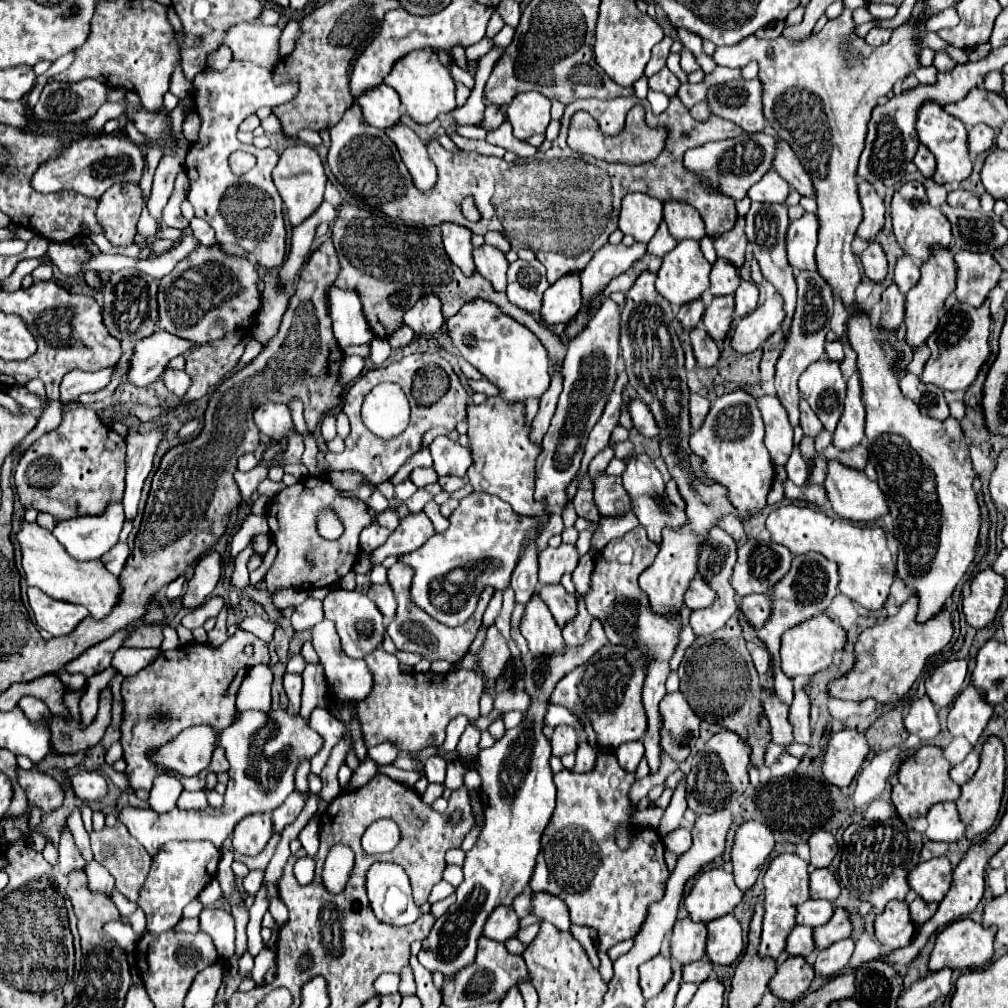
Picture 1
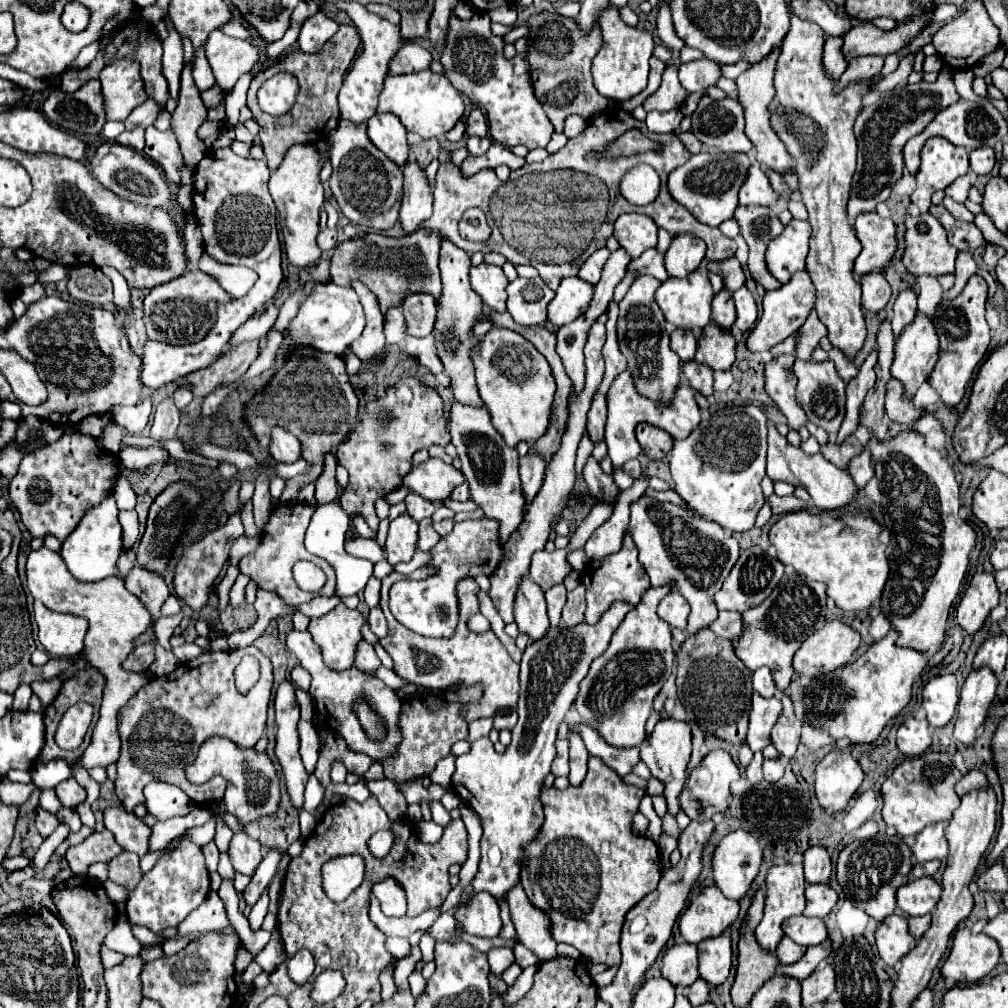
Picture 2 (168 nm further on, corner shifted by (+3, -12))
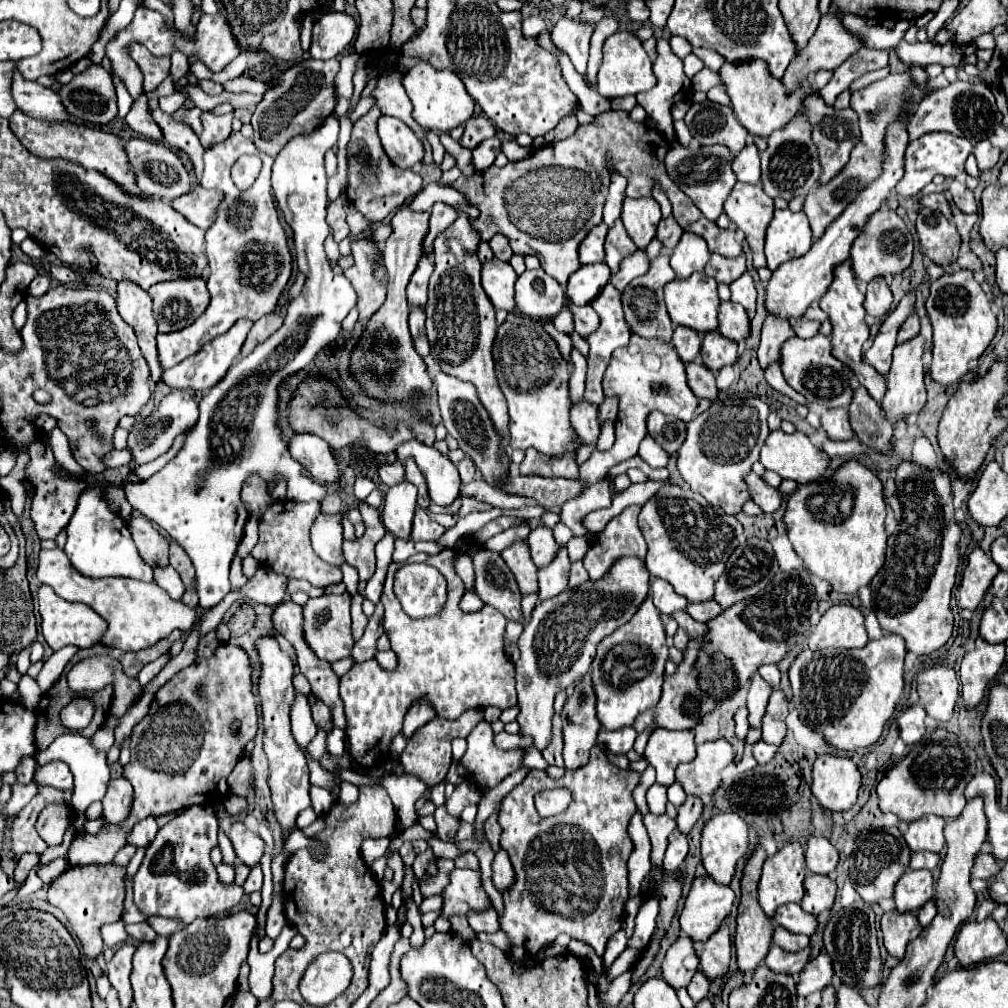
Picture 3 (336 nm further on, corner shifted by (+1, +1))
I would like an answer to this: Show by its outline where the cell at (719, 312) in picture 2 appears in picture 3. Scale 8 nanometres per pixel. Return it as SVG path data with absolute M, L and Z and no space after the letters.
M724 301L720 305L720 315L718 315L720 327L718 331L730 339L730 341L744 341L750 335L750 319L744 311L744 307L740 307L738 303L732 301Z

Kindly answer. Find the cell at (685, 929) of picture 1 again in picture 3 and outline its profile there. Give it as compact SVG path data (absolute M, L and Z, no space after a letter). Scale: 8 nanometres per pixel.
M680 935L666 951L666 957L662 961L662 979L672 989L686 987L692 975L698 971L698 963L700 961L692 947L692 939L686 939L686 935Z

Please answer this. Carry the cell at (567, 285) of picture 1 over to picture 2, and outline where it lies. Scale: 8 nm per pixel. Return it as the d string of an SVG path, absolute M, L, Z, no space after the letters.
M564 278L556 290L556 296L548 304L548 322L556 328L576 320L586 312L592 300L592 284L580 278Z

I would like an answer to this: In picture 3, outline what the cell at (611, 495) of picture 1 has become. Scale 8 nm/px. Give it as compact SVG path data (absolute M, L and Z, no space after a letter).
M582 399L582 403L572 405L570 421L572 421L574 431L576 431L578 437L582 439L582 443L596 443L596 439L598 439L598 435L600 435L598 405L586 403L586 399Z

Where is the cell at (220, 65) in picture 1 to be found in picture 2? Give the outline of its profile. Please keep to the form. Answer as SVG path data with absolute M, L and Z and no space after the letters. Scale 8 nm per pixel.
M214 84L210 90L202 92L202 100L204 100L204 104L208 108L214 108L214 106L218 106L224 100L224 92L222 92L222 88L218 84Z

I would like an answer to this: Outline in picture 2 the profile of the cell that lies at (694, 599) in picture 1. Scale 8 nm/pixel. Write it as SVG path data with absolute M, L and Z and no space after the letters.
M672 592L672 594L668 594L658 604L658 614L670 626L680 628L680 630L686 630L686 622L688 622L688 602L684 600L684 596L680 596L680 592Z

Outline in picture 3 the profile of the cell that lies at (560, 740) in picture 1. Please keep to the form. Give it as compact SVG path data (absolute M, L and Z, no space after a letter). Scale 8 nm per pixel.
M556 715L556 717L554 717L554 723L552 723L552 741L550 741L550 745L542 751L544 759L548 761L548 765L564 767L562 747L564 747L564 741L562 741L562 721L560 721L560 717Z

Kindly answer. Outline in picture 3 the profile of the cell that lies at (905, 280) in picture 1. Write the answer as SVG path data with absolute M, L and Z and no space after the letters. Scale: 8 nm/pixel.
M914 313L912 317L908 317L908 321L900 327L898 331L898 343L904 343L904 341L910 341L914 339L914 335L920 333L920 321L918 321L918 315Z

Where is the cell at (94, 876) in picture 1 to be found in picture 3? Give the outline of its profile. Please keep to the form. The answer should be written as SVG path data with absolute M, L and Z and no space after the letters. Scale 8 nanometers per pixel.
M126 889L126 901L124 901L124 915L122 919L126 923L140 923L140 921L146 921L146 917L138 911L138 907L134 907L132 903L132 889Z

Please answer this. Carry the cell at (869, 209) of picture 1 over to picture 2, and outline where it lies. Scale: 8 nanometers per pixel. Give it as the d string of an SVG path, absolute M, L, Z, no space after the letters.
M864 212L856 218L856 236L862 242L862 252L854 262L854 272L864 276L872 270L882 270L896 250L894 222L880 218L876 212Z

